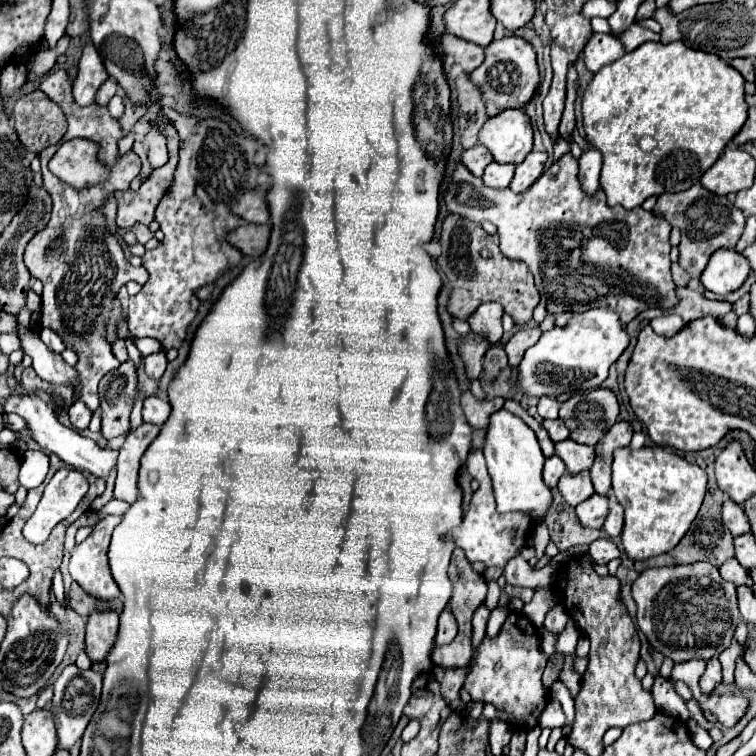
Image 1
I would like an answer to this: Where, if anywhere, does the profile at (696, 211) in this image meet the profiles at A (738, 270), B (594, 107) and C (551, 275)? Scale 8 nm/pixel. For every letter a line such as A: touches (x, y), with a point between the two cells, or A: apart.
A: touches (711, 256)
B: touches (679, 191)
C: touches (661, 217)

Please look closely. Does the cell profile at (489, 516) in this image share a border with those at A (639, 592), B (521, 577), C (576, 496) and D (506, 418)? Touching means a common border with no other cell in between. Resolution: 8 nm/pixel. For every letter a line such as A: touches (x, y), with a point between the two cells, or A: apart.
A: apart
B: touches (510, 559)
C: apart
D: touches (494, 495)

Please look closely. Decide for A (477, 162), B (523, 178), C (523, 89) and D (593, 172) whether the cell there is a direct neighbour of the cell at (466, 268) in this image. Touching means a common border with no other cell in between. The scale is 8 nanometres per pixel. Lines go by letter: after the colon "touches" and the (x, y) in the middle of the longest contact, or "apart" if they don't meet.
A: apart
B: apart
C: apart
D: apart

